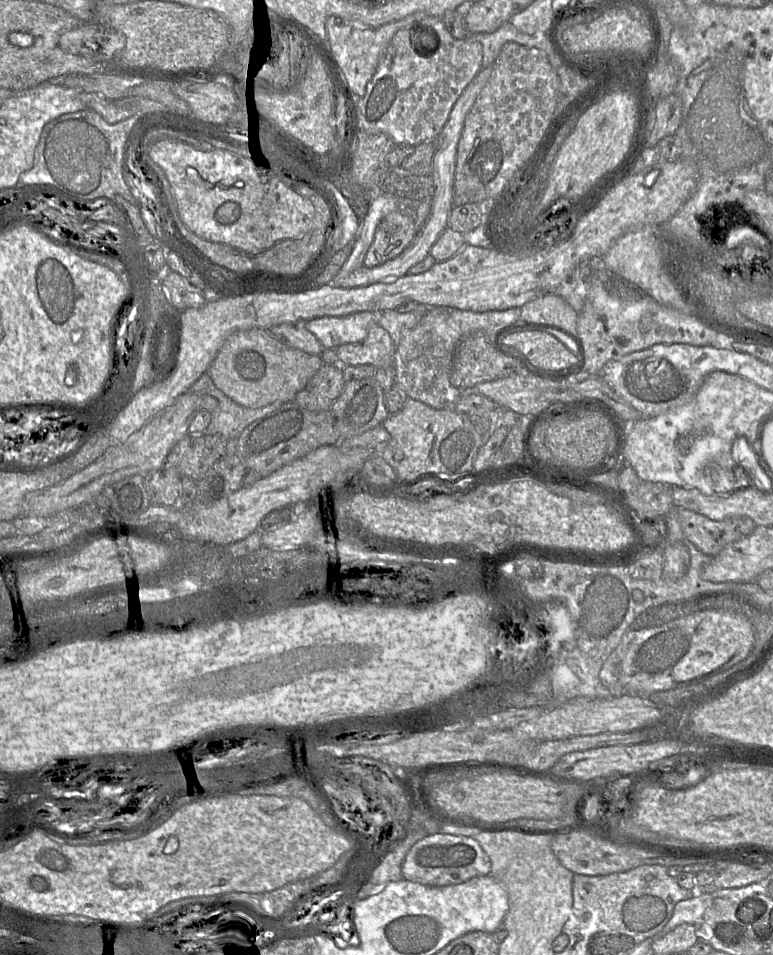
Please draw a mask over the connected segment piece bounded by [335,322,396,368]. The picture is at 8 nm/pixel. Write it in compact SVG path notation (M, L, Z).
M372 322L367 337L356 343L343 344L335 349L343 365L364 365L374 367L394 366L396 345L386 329Z

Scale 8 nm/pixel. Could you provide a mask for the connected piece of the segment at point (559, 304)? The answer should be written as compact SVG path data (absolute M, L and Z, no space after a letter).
M546 293L523 305L520 319L547 326L562 327L575 336L577 334L576 310L556 293Z

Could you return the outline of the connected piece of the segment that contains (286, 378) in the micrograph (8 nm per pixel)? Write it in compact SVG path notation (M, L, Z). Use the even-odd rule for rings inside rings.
M264 328L231 334L210 365L214 385L236 403L258 408L274 402L290 402L323 365L321 356L308 354L278 341Z

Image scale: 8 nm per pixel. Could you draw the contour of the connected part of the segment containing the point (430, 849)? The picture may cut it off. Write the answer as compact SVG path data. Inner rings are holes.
M435 833L417 841L402 865L403 878L430 886L461 884L491 874L491 861L473 837Z

